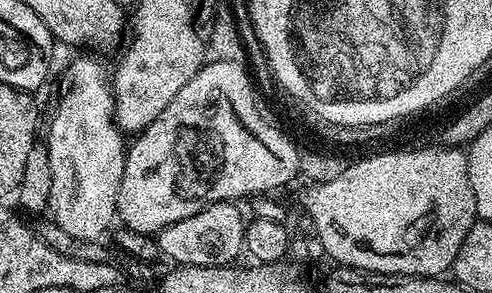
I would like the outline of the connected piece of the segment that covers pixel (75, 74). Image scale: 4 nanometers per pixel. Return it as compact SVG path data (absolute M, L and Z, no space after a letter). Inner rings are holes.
M87 55L91 56L79 56L68 66L63 76L64 96L56 102L51 112L51 121L45 124L45 147L49 154L49 166L53 166L53 190L49 190L47 206L50 219L61 226L61 230L73 234L73 238L99 240L102 232L110 226L111 219L114 221L117 216L127 154L124 133L120 132L115 123L115 93L109 79L109 68L99 61L102 59L98 55Z

